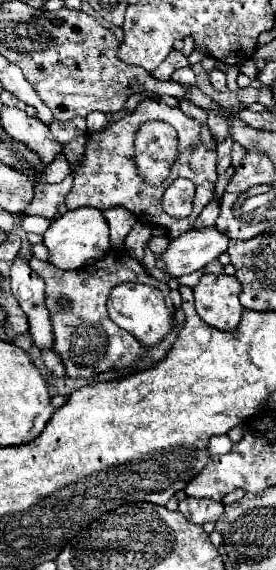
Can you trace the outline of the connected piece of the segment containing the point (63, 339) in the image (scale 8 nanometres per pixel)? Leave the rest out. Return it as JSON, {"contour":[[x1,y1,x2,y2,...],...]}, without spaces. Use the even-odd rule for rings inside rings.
{"contour":[[110,250,101,260,90,264,88,272,58,272,58,268,54,268,50,262,38,260,34,256,28,264,46,282,46,306,52,314,56,354,62,358,66,366,66,376,70,378,90,378,106,370,124,368,146,354,146,348,142,348,134,336,130,336,126,330,122,330,108,318,106,300,114,286,122,282,150,284,162,292,166,306,174,310,174,304,170,300,170,288,164,282,152,278,144,270,142,262,132,258,126,250,125,254,120,250],[60,302,70,304,64,306]]}

